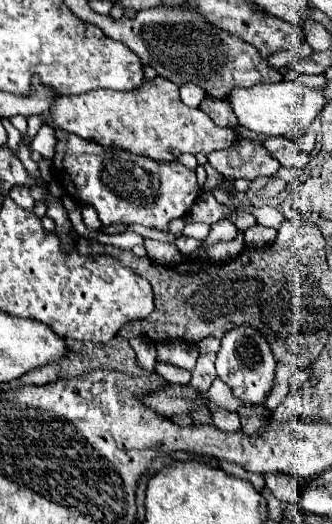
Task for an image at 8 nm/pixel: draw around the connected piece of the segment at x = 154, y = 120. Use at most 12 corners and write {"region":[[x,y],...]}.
{"region":[[164,77],[60,95],[60,129],[172,161],[240,139]]}

